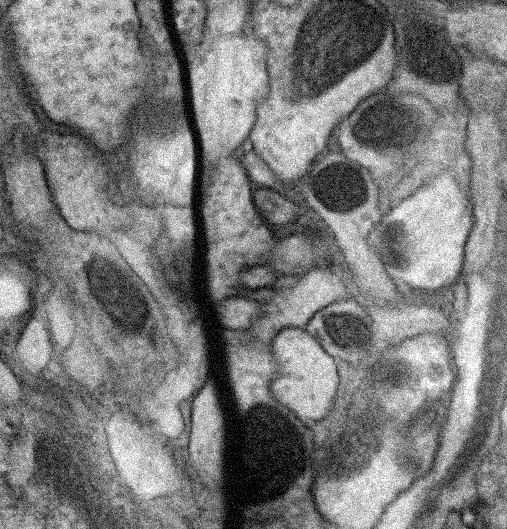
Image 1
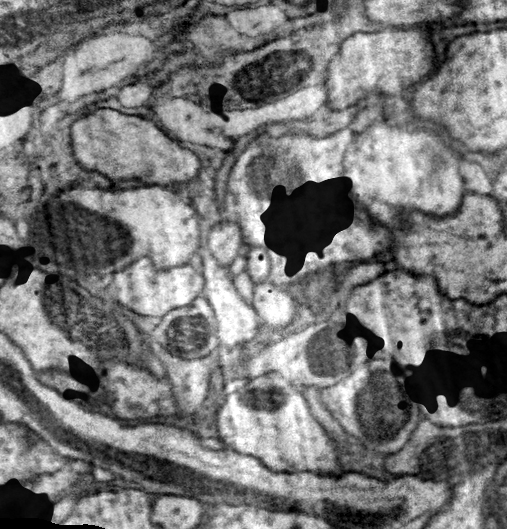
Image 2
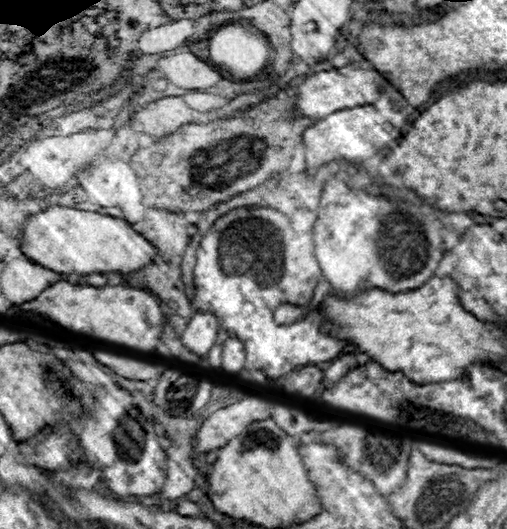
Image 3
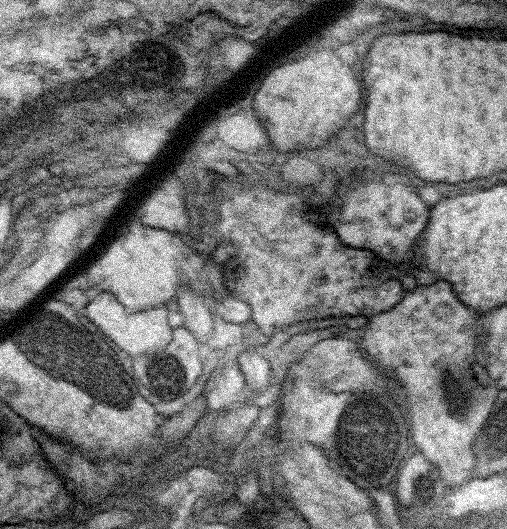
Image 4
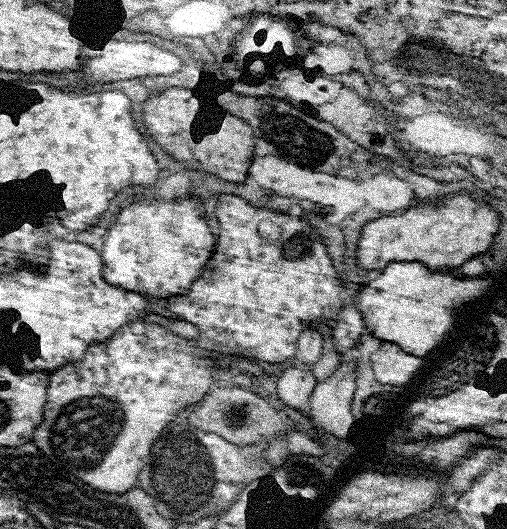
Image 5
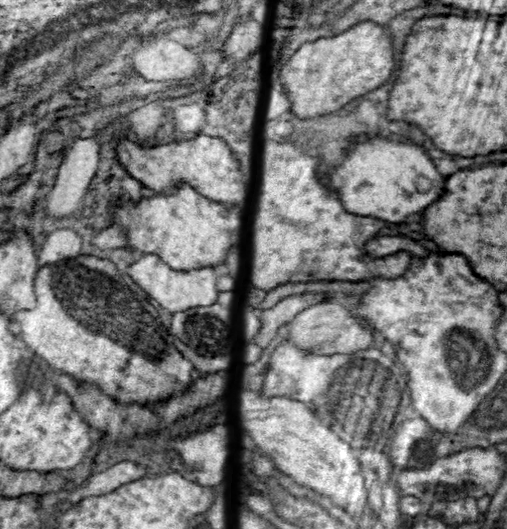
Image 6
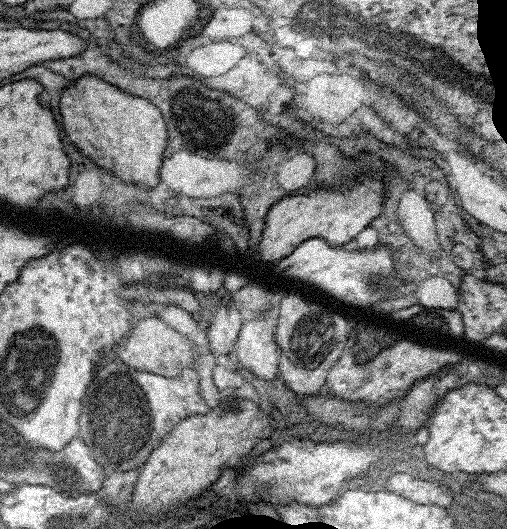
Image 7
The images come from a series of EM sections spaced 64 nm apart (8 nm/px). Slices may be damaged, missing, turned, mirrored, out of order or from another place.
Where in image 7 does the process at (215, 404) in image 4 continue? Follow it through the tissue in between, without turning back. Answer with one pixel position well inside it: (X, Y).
(256, 348)

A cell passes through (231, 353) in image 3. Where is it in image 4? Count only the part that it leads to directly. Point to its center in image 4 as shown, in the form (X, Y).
(232, 311)

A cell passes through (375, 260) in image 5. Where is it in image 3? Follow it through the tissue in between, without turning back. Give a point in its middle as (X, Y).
(66, 240)

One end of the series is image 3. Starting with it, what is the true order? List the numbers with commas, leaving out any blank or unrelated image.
3, 1, 2, 5, 7, 6, 4

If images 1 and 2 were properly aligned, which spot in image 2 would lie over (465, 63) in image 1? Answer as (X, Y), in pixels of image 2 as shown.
(432, 485)

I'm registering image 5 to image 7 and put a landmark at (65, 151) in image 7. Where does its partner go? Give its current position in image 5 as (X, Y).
(152, 157)

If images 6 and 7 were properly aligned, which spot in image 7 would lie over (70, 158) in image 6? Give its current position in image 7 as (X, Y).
(420, 211)

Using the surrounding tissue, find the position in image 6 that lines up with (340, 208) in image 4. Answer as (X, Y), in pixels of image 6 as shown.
(349, 175)

